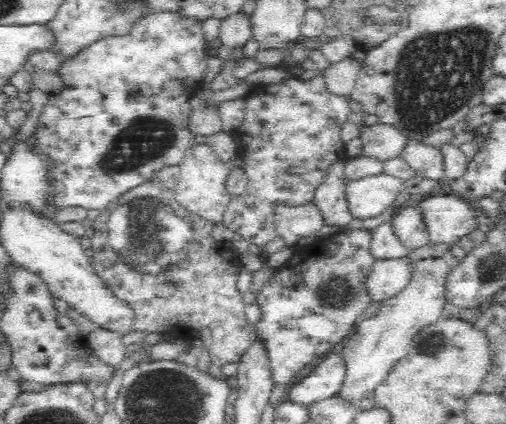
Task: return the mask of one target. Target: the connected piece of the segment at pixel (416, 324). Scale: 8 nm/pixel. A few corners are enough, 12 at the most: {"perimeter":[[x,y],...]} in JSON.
{"perimeter":[[407,250],[406,286],[339,347],[355,407],[438,324],[469,251]]}

